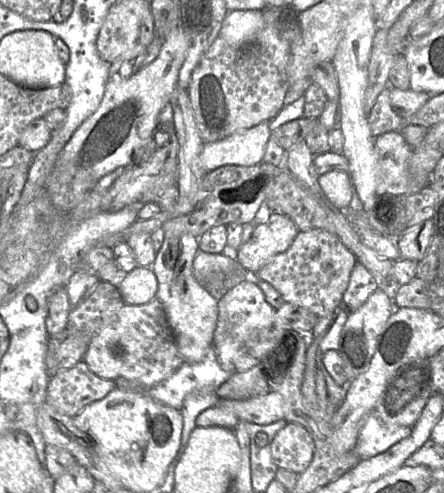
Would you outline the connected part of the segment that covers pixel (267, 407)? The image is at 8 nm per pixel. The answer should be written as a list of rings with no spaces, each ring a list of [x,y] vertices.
[[[275,391],[246,400],[220,400],[215,406],[232,412],[239,421],[258,425],[276,422],[285,416],[282,396]]]

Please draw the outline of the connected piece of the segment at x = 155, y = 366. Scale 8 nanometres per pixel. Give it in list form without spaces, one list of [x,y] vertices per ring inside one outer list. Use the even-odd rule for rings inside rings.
[[[154,298],[143,305],[125,304],[114,322],[91,340],[83,361],[97,376],[115,381],[123,377],[145,386],[172,376],[184,363],[162,303]]]

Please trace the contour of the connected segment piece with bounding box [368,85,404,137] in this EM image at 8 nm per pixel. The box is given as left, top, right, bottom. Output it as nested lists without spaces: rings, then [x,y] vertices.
[[[387,86],[378,96],[375,105],[368,114],[368,125],[374,137],[388,132],[396,132],[403,124],[403,118],[394,112],[390,100],[390,88]]]

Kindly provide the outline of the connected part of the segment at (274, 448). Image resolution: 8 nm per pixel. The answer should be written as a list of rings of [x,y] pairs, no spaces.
[[[288,422],[271,442],[271,457],[278,468],[300,474],[310,464],[314,453],[311,435],[301,425]]]

